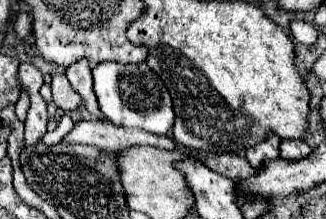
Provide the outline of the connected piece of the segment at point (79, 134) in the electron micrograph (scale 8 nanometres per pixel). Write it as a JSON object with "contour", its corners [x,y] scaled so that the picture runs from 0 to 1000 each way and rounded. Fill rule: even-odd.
{"contour":[[[242,557],[199,621],[193,648],[224,658],[279,658],[328,694],[383,685],[402,667],[475,667],[500,685],[531,685],[543,658],[518,621],[482,621],[463,603],[439,603],[426,584],[359,584],[334,557]]]}

